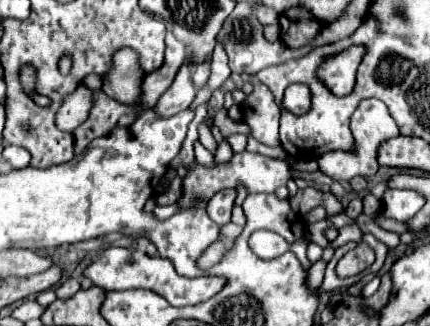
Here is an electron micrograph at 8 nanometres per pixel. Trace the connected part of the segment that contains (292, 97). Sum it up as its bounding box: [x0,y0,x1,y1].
[283,83,311,115]

